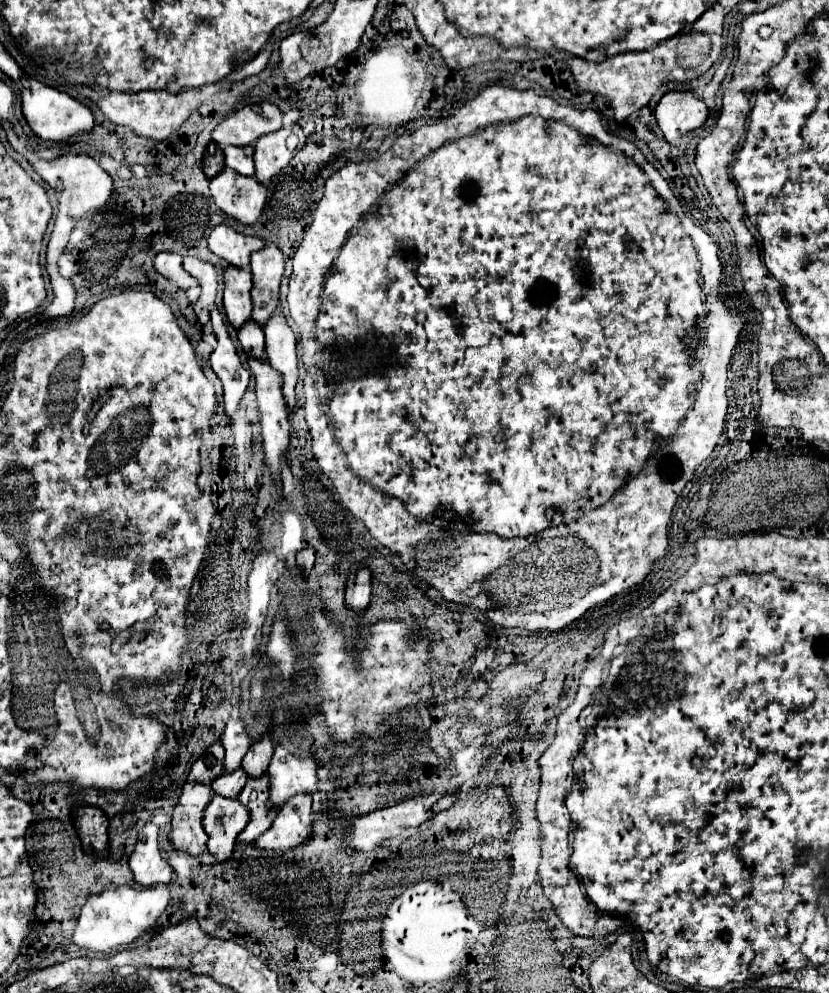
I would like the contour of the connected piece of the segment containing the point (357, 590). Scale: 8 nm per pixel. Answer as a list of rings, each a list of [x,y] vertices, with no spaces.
[[[360,568],[356,574],[348,578],[346,586],[346,608],[354,612],[364,612],[370,606],[370,570]]]

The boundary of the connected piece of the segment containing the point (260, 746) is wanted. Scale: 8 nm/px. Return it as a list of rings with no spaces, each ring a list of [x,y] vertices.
[[[266,732],[258,740],[254,740],[254,744],[250,746],[248,754],[242,760],[242,768],[246,770],[246,774],[262,776],[270,764],[272,752],[274,752],[274,740],[272,740],[272,734]]]

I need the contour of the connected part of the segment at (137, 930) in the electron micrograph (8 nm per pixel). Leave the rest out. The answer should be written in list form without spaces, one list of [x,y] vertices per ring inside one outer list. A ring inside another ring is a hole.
[[[130,886],[106,888],[102,894],[90,896],[88,902],[82,906],[72,940],[80,948],[110,954],[118,946],[126,946],[126,944],[134,942],[138,936],[142,936],[146,930],[154,928],[156,920],[164,912],[168,900],[170,900],[168,886],[156,886],[156,888],[148,888],[148,890],[134,890]]]

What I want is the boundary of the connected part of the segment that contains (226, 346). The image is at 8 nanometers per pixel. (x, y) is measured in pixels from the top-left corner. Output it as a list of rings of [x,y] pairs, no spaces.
[[[216,308],[210,312],[210,320],[212,320],[214,334],[218,338],[218,346],[210,354],[210,366],[212,366],[214,374],[222,380],[222,386],[224,386],[224,412],[226,412],[228,418],[232,418],[236,414],[236,408],[240,404],[242,394],[246,392],[250,374],[240,364],[236,346],[232,344],[232,340],[228,336],[228,328],[224,324],[224,318]]]

